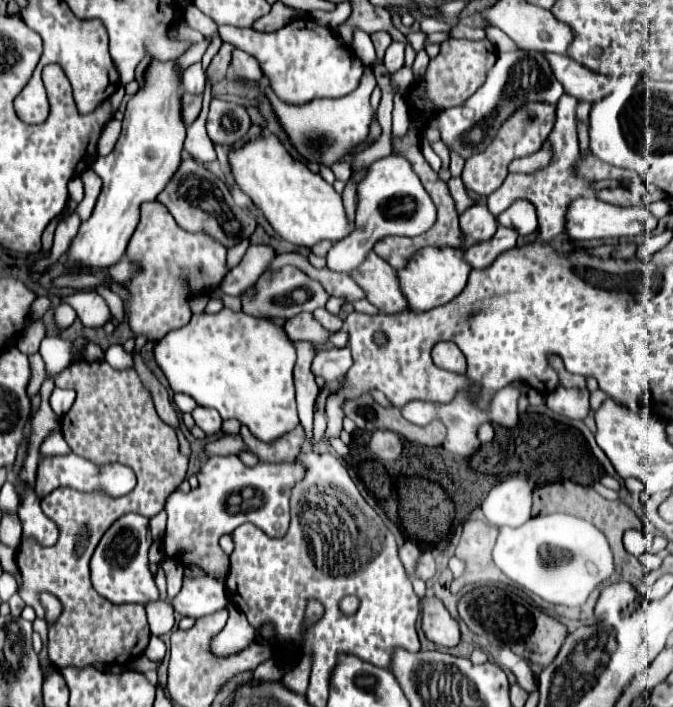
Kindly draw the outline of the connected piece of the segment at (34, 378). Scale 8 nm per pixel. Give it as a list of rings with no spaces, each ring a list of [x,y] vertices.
[[[39,352],[30,355],[28,358],[31,367],[31,378],[27,386],[27,393],[29,397],[32,397],[39,393],[47,373],[45,372],[45,364]]]

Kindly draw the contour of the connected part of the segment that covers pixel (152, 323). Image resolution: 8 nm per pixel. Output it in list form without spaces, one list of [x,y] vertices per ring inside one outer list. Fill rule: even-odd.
[[[157,200],[139,208],[139,224],[129,240],[125,256],[131,264],[139,266],[139,272],[119,284],[127,290],[123,308],[135,336],[145,336],[149,342],[161,340],[169,330],[185,326],[191,320],[189,300],[193,294],[209,296],[229,272],[227,248],[203,232],[193,234],[179,228],[169,210]]]

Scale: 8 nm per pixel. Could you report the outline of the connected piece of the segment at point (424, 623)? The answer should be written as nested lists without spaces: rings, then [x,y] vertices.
[[[423,596],[421,598],[421,628],[425,636],[443,646],[457,646],[459,644],[459,624],[451,618],[447,608],[437,596]]]

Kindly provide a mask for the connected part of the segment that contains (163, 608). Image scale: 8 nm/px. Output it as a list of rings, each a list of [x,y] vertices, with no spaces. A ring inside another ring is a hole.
[[[147,602],[145,612],[147,612],[151,634],[161,636],[161,634],[171,632],[171,628],[175,624],[171,604],[167,604],[167,602]]]

